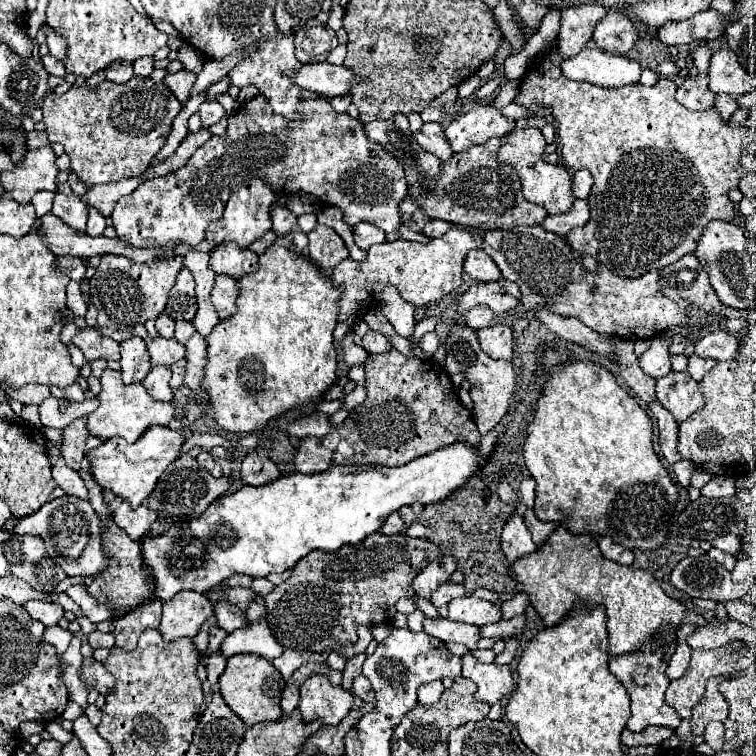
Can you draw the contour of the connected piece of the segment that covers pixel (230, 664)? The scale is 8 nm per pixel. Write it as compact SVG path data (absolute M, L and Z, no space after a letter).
M235 654L227 658L227 666L219 676L219 690L223 694L223 700L247 726L253 726L257 722L273 722L283 716L283 710L279 708L283 688L285 680L277 668L257 654Z

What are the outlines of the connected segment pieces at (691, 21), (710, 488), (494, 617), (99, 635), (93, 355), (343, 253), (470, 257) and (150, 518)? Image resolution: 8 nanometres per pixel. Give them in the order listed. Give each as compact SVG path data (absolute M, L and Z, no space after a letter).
M705 10L701 14L695 14L683 22L667 22L657 30L657 40L665 46L681 46L691 44L699 40L715 40L723 32L725 24L719 12Z
M713 476L703 488L701 494L707 498L729 497L735 494L735 478L733 476Z
M463 596L457 600L449 602L449 620L455 622L465 622L465 624L475 624L475 626L485 626L501 620L501 610L499 606L479 600L473 596Z
M91 632L87 642L91 644L91 648L113 648L115 646L115 636L111 632Z
M79 328L71 342L83 352L89 362L97 358L119 360L119 342L109 336L103 336L97 328Z
M317 224L309 234L309 246L307 256L321 268L321 270L333 270L341 260L349 258L349 252L341 240L341 236L323 224Z
M479 249L471 250L465 256L463 270L479 282L491 282L491 280L501 278L501 272L499 272L497 264L483 250Z
M123 500L119 508L113 512L113 520L117 522L119 528L123 528L129 534L129 538L139 540L149 530L149 526L157 520L157 514L151 512L145 504L141 504L139 508L131 508L129 502Z

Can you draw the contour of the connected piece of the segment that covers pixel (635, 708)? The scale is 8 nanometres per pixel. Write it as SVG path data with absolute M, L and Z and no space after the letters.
M659 636L657 640L645 640L645 646L641 650L627 652L621 656L609 656L609 670L619 678L619 682L631 696L631 718L627 722L627 728L631 732L641 732L647 726L667 726L675 730L681 722L677 712L665 704L665 690L671 682L665 674L667 668L667 662L663 660L665 646L667 642Z

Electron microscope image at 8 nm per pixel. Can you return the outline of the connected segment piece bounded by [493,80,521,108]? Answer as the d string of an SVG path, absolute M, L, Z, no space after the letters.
M509 80L509 82L501 88L501 92L493 98L493 106L495 106L495 108L503 108L505 104L513 102L513 98L515 98L517 92L519 92L519 84L521 84L521 80Z

